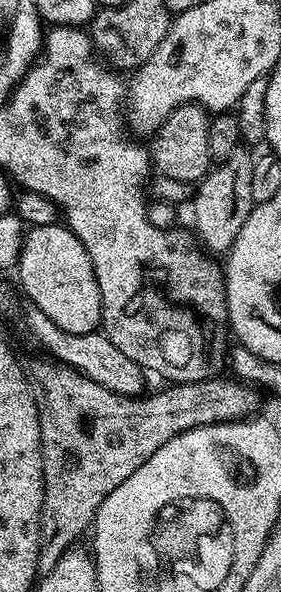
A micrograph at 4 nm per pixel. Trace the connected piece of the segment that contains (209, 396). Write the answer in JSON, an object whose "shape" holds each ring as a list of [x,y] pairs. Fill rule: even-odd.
{"shape":[[[49,357],[40,358],[27,367],[39,413],[45,482],[37,546],[38,576],[55,569],[55,561],[80,540],[77,538],[84,531],[86,534],[90,530],[107,493],[127,481],[159,445],[167,445],[171,437],[193,427],[236,422],[256,412],[258,388],[240,379],[210,377],[194,383],[173,383],[154,395],[134,397],[111,393],[111,389],[103,389],[103,385],[73,367]]]}

